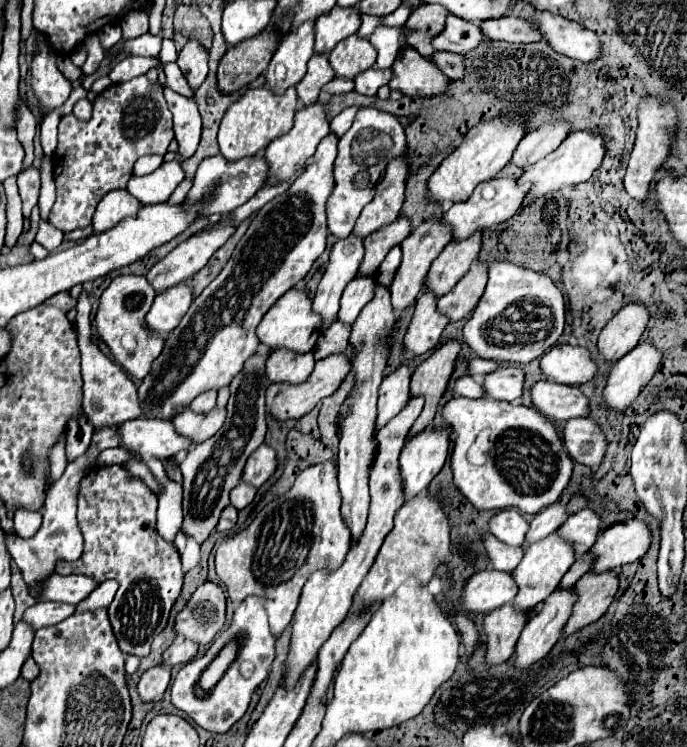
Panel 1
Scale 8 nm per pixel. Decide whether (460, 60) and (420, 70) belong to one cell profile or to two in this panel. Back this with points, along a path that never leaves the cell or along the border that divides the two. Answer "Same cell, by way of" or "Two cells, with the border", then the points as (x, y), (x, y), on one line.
Two cells, with the border (434, 60), (436, 67), (446, 77), (449, 77), (451, 81)

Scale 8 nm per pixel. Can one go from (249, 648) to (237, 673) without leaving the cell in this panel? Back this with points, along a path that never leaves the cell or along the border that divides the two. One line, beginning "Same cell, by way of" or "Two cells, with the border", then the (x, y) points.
Same cell, by way of (234, 670)

